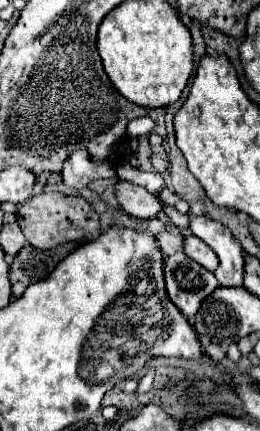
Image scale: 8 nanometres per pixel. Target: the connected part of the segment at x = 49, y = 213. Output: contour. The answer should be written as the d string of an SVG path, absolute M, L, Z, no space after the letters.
M42 192L32 196L18 208L18 224L28 240L38 250L50 250L72 240L90 240L100 234L100 218L82 196L66 196L60 192Z

